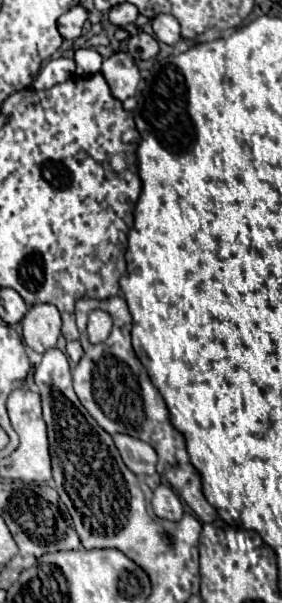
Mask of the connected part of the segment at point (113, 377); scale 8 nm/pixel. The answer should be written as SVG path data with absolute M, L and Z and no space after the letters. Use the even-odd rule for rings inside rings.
M116 295L116 297L104 299L104 301L78 299L78 303L76 303L76 325L80 331L80 343L86 351L84 357L80 359L80 363L72 371L74 391L80 399L80 403L96 419L96 423L104 431L108 431L110 435L126 433L126 435L132 435L132 437L138 437L138 439L150 443L158 453L160 477L174 487L174 491L186 501L186 505L198 515L198 519L202 523L212 523L218 517L218 513L206 501L206 497L202 493L200 473L190 463L186 443L184 443L184 435L178 429L174 429L174 425L170 423L170 413L168 413L168 407L166 407L160 391L152 385L144 365L140 363L140 359L136 357L136 353L132 349L132 343L130 343L132 317L130 317L130 311L128 311L124 297ZM94 309L102 309L102 311L110 313L110 317L114 321L110 337L98 345L92 345L88 341L88 333L86 333L88 315Z

